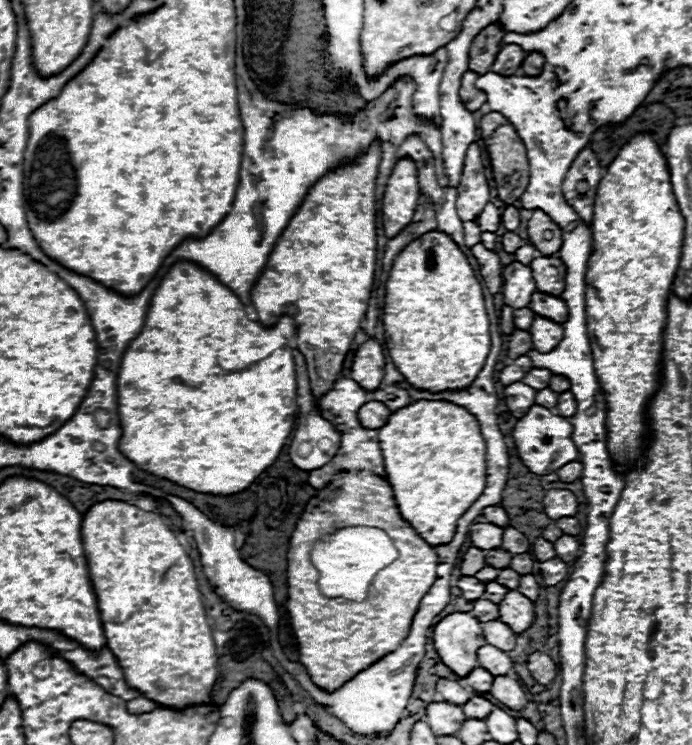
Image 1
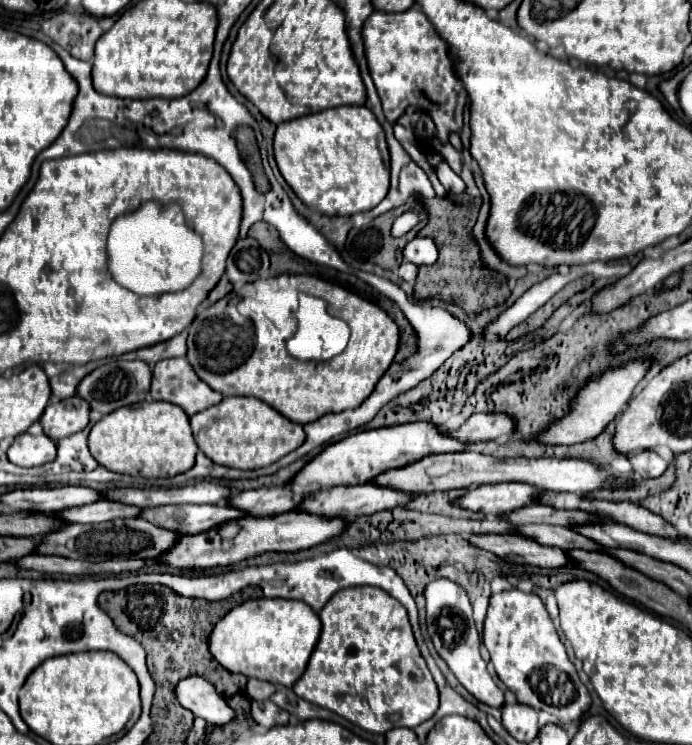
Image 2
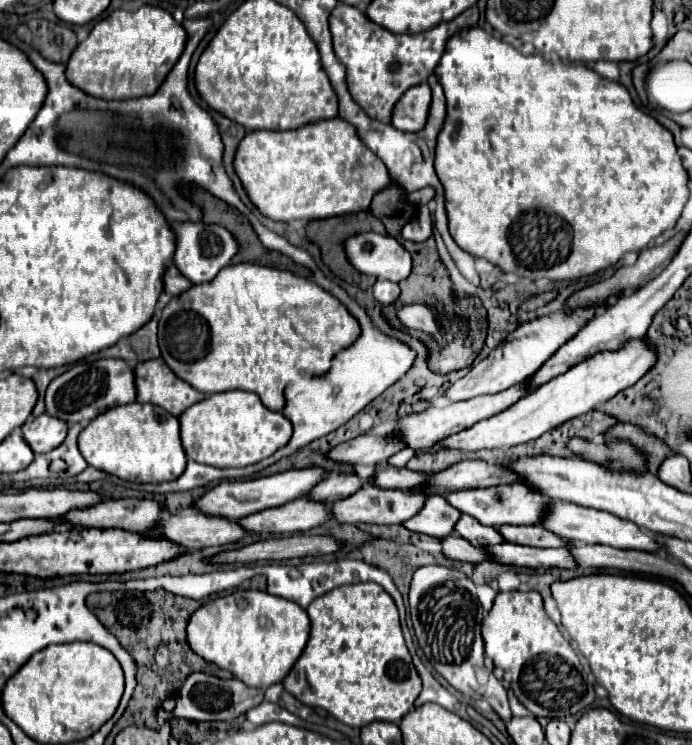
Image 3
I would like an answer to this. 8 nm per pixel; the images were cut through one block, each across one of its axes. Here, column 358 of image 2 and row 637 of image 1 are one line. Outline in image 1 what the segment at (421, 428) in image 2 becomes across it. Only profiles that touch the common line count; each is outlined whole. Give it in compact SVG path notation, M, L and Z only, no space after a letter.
M454 612L442 618L432 632L440 660L458 676L466 676L478 666L476 652L486 644L482 624L468 612Z

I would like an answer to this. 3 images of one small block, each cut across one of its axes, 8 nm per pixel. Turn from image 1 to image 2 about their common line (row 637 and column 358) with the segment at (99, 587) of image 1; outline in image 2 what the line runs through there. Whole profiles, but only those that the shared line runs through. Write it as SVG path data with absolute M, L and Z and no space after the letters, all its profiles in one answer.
M338 106L282 122L274 136L278 168L298 198L326 216L352 216L384 200L390 188L386 134L366 106Z

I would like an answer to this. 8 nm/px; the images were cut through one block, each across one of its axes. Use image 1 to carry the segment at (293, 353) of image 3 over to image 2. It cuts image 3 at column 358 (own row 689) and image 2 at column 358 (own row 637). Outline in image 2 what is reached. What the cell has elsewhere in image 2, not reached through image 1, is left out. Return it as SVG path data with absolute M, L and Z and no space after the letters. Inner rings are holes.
M282 274L282 276L244 284L240 290L232 290L224 300L216 302L212 308L202 310L196 318L202 318L202 320L200 320L200 326L196 326L196 330L192 332L192 338L188 340L188 354L186 354L196 374L224 396L260 398L266 404L270 404L274 410L284 414L288 420L298 424L314 422L320 416L326 416L332 412L358 408L372 394L378 380L390 368L400 346L400 330L396 322L380 306L334 282L328 282L324 278L310 276L310 274L300 274L300 276ZM300 294L324 296L324 300L328 300L328 306L332 308L332 314L346 320L346 324L352 330L346 350L324 364L300 364L298 360L290 360L284 348L284 340L292 336L292 315L300 306Z

